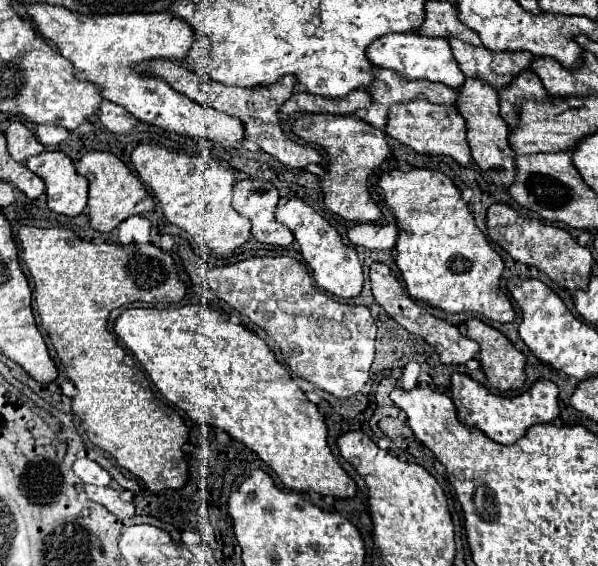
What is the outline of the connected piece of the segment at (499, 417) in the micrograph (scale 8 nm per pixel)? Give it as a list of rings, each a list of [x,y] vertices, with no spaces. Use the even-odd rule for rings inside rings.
[[[453,373],[451,391],[453,391],[453,403],[459,411],[461,421],[481,429],[489,439],[503,445],[515,443],[529,427],[547,425],[559,417],[559,403],[557,403],[559,389],[549,379],[537,379],[531,385],[531,389],[527,389],[525,393],[519,393],[515,397],[503,397],[503,395],[491,393],[485,385],[477,383],[465,373]]]

